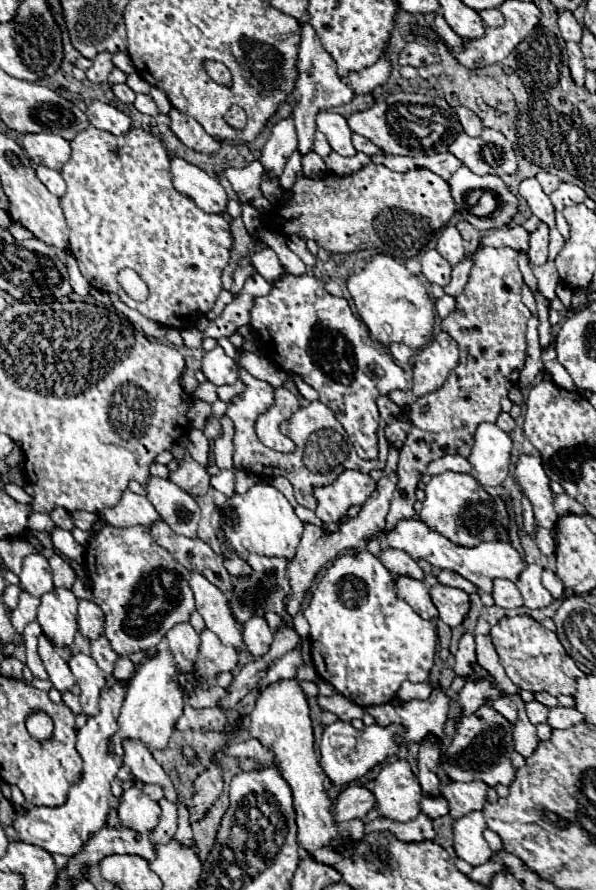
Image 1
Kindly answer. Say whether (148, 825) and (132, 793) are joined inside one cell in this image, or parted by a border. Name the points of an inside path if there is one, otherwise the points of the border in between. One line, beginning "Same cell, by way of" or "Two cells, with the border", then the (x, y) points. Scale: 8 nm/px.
Same cell, by way of (138, 809)

